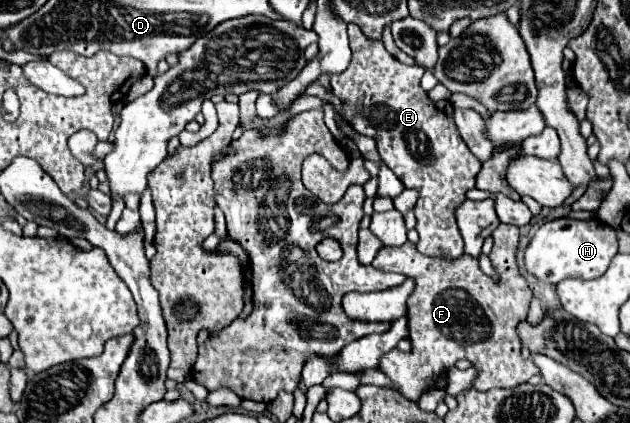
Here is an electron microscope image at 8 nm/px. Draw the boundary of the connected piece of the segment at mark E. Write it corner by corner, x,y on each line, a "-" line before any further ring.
348,26
348,36
352,60
346,72
330,80
332,92
340,100
344,100
344,112
352,128
358,134
372,136
378,142
380,158
402,180
404,188
416,188
420,192
420,198
414,206
414,214
418,220
416,230
420,234
420,242
416,244
416,248
426,256
456,260
464,254
464,242
454,218
454,210
466,200
466,192
474,188
476,174
480,172
480,160
468,150
468,146
460,138
452,112
448,116
444,108
434,106
428,94
420,88
420,80
424,74
420,66
406,66
398,62
392,54
386,52
382,42
366,42
366,36
362,34
362,30
358,30
358,26

